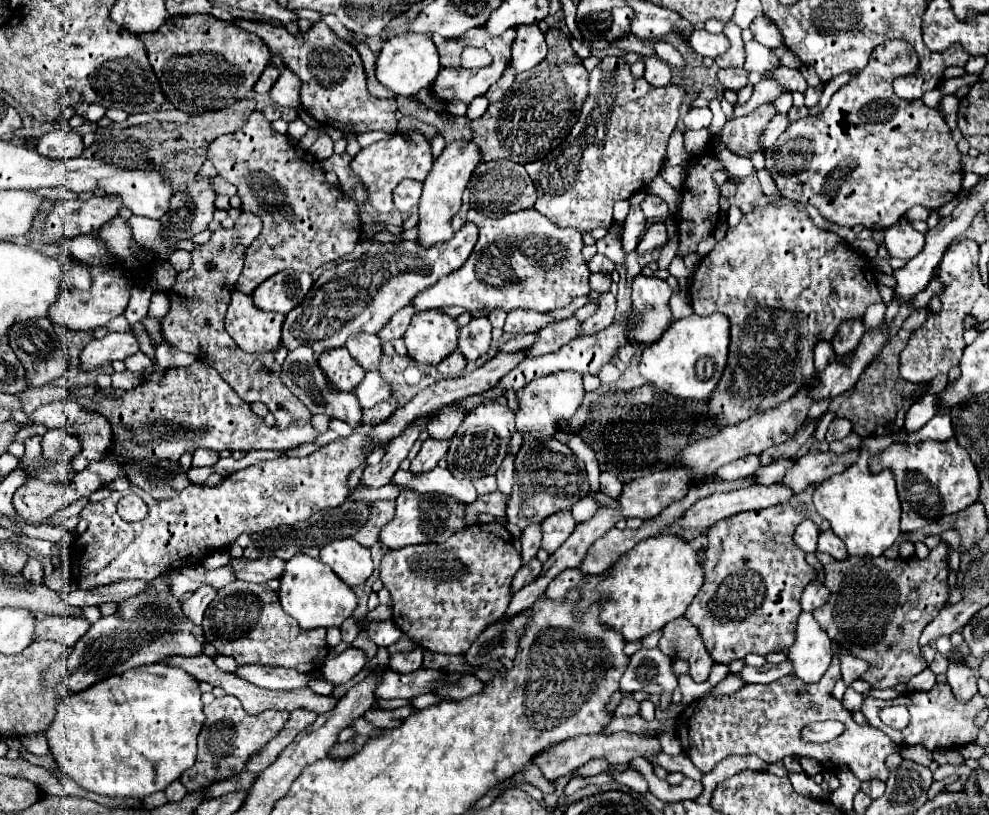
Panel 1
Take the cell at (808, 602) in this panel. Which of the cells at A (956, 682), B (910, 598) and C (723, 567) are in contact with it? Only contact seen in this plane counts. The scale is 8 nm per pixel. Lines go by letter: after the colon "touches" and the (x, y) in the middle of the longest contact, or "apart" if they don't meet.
A: apart
B: touches (828, 597)
C: touches (803, 590)

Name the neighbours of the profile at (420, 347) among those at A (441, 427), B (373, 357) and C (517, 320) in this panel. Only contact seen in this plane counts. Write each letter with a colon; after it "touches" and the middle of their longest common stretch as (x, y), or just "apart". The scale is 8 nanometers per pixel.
A: apart
B: apart
C: apart

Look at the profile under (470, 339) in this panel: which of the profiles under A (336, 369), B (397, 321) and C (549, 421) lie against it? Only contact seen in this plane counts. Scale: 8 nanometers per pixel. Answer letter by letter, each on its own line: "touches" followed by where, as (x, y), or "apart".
A: apart
B: apart
C: apart

